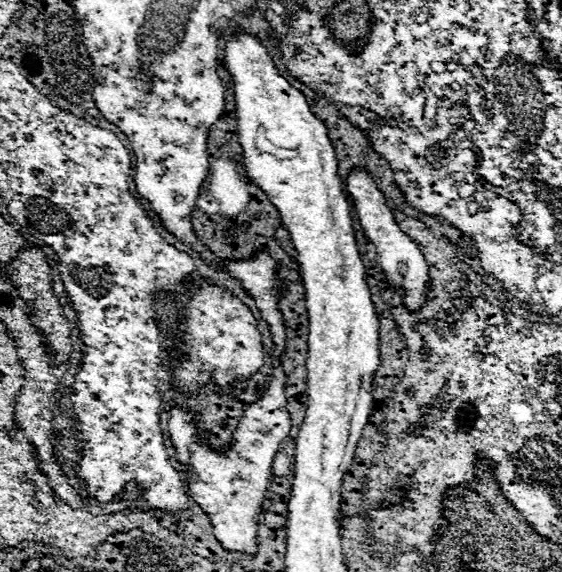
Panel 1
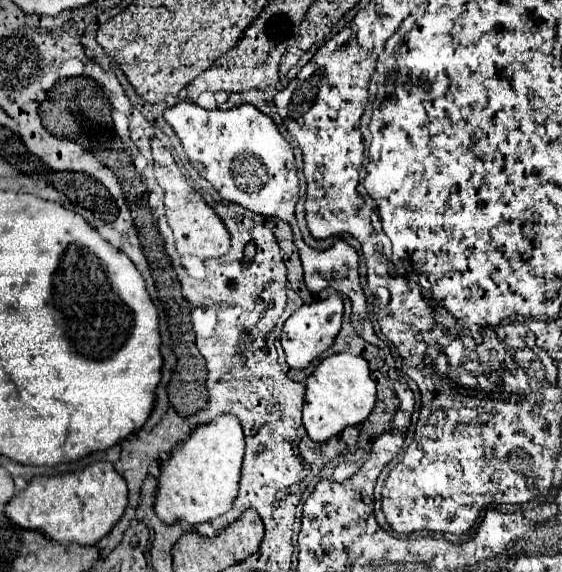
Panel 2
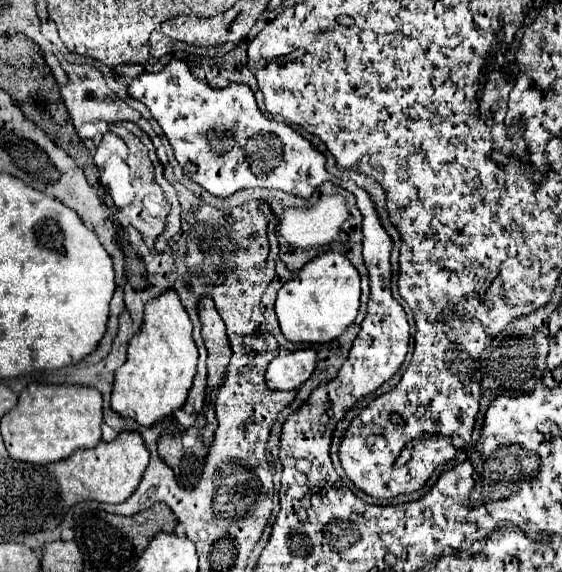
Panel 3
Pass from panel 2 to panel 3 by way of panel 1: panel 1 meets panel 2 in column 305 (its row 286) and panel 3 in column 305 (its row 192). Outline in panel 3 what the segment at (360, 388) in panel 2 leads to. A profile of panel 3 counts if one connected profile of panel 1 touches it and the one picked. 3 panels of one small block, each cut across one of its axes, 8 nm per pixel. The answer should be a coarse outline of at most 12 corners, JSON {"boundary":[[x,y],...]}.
{"boundary":[[280,350],[270,390],[298,390],[316,370],[316,350]]}

